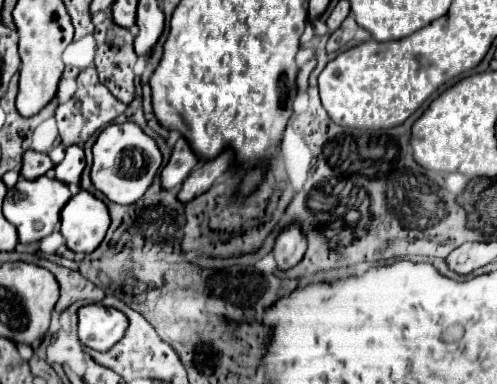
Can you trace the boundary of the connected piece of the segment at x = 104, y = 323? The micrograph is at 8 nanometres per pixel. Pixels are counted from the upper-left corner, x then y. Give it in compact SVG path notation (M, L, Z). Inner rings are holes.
M86 304L78 310L78 338L84 346L108 352L128 330L128 316L116 308Z

